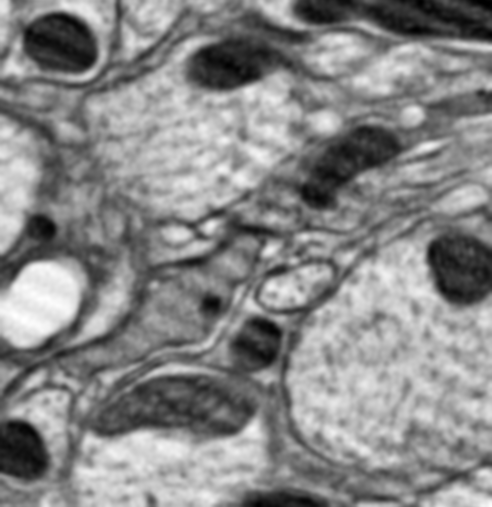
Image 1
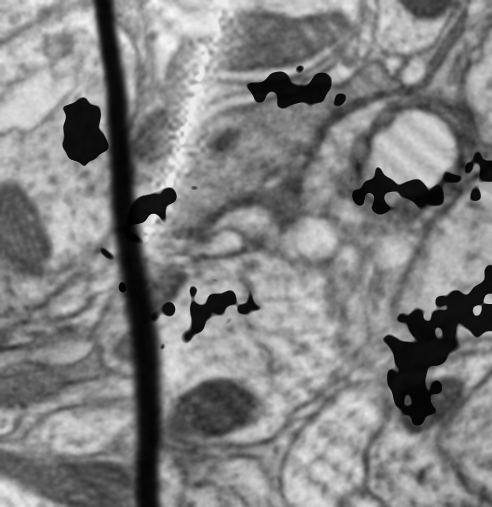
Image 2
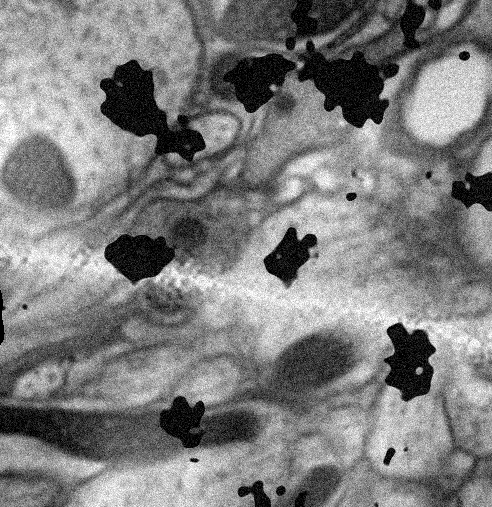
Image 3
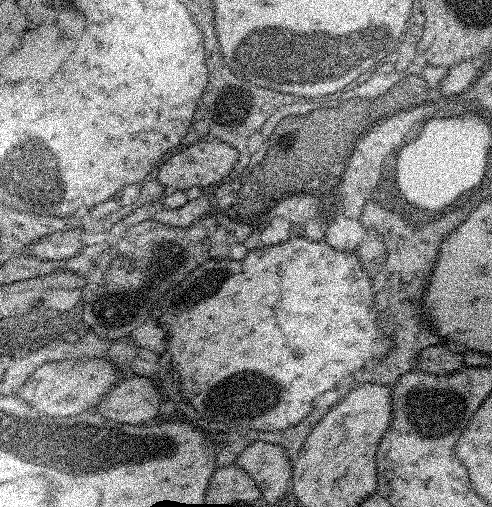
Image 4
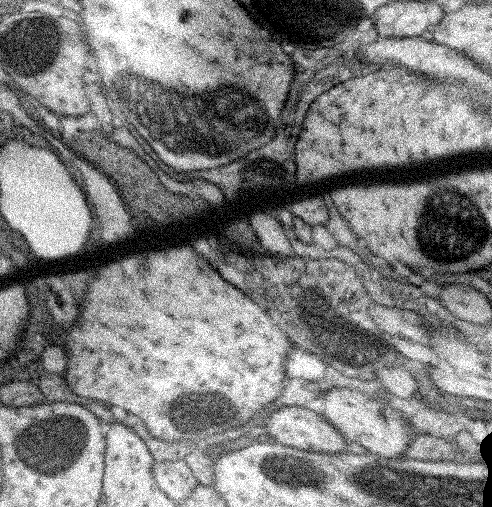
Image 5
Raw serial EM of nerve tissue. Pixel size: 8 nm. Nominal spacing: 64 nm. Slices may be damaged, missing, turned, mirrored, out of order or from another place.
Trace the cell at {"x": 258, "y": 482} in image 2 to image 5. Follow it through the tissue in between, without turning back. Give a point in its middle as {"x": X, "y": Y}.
{"x": 174, "y": 477}

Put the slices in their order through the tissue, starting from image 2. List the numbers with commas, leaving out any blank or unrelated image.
2, 4, 3, 1, 5

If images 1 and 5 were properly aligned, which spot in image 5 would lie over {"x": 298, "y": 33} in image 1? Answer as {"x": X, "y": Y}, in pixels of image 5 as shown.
{"x": 273, "y": 444}

